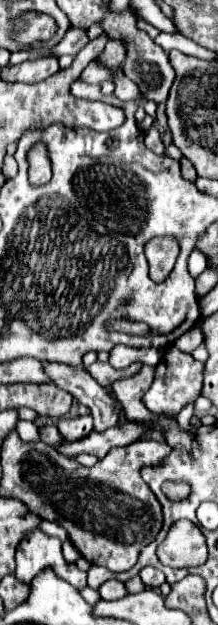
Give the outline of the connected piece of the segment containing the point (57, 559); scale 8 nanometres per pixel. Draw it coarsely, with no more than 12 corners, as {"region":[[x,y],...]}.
{"region":[[40,527],[16,549],[16,577],[28,583],[52,567],[76,589],[86,573],[66,563],[62,541]]}

